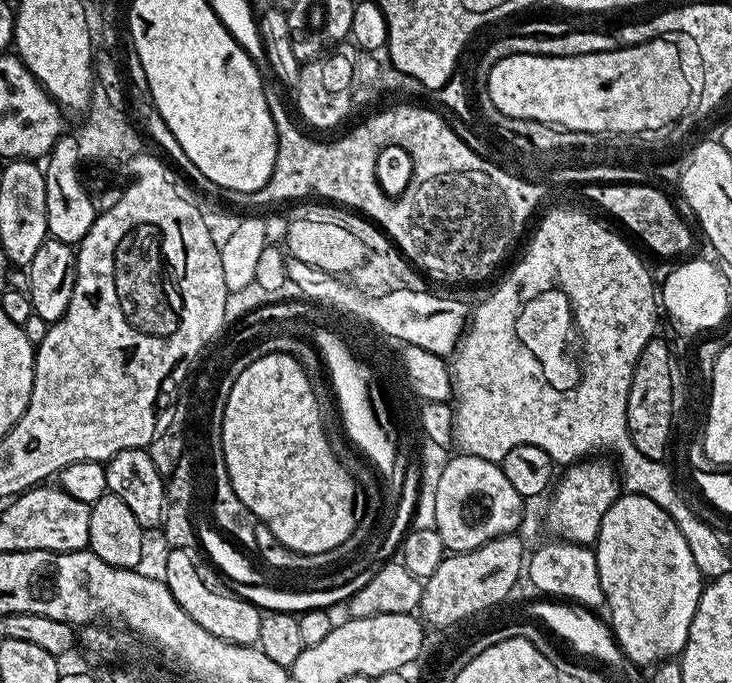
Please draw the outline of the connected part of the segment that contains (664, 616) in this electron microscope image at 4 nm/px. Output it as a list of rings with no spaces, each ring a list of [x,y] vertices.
[[[621,494],[612,503],[610,510],[606,510],[606,518],[602,518],[594,551],[598,562],[598,578],[602,582],[606,601],[606,612],[612,615],[612,635],[616,637],[624,655],[633,665],[650,664],[649,666],[679,657],[688,641],[690,622],[698,610],[702,577],[698,566],[694,566],[694,554],[690,554],[686,538],[682,538],[682,530],[678,530],[670,514],[666,514],[662,506],[650,502],[650,498]]]

